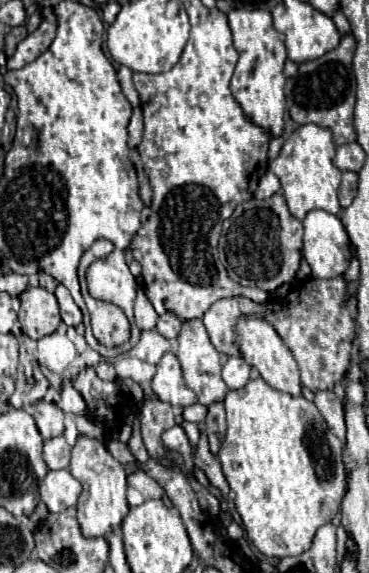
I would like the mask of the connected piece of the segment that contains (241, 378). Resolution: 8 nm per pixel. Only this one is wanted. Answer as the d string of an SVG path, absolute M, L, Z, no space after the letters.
M229 357L223 365L223 381L229 389L241 389L249 381L251 367L241 357Z

